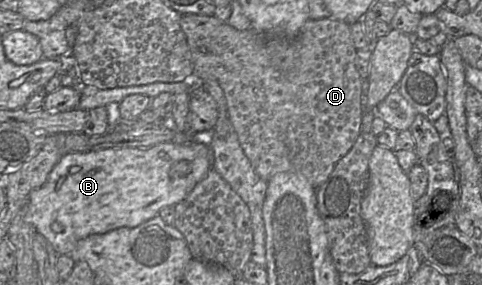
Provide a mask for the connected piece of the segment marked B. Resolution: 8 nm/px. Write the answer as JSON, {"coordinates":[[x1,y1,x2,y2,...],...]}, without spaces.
{"coordinates":[[195,140,187,143,162,142,150,148,122,148,105,149,93,152,65,154,61,160,54,166,50,172,47,181,40,187,32,190,28,195,28,211,25,215,25,221,31,224,35,231,42,234,52,245,58,255,69,255,77,243,93,234,104,234,119,228,135,228,148,220,159,215,159,211,166,206,175,206,192,191,198,182,200,182,210,170,214,170,213,153,209,146,201,140]]}

